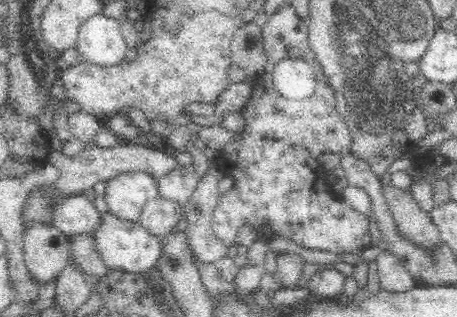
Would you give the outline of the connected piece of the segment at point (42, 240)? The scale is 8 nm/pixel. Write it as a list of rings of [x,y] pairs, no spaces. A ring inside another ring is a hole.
[[[55,225],[28,227],[23,237],[23,260],[40,285],[57,283],[69,262],[67,239]]]

